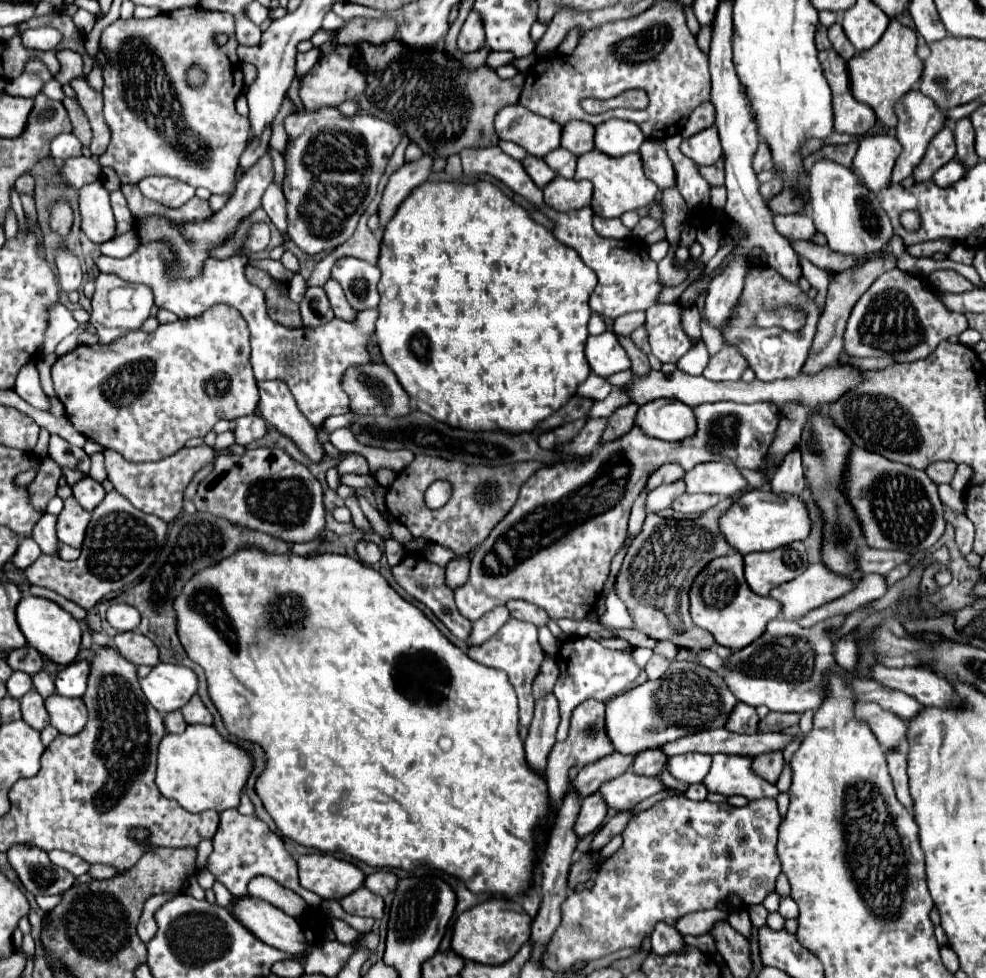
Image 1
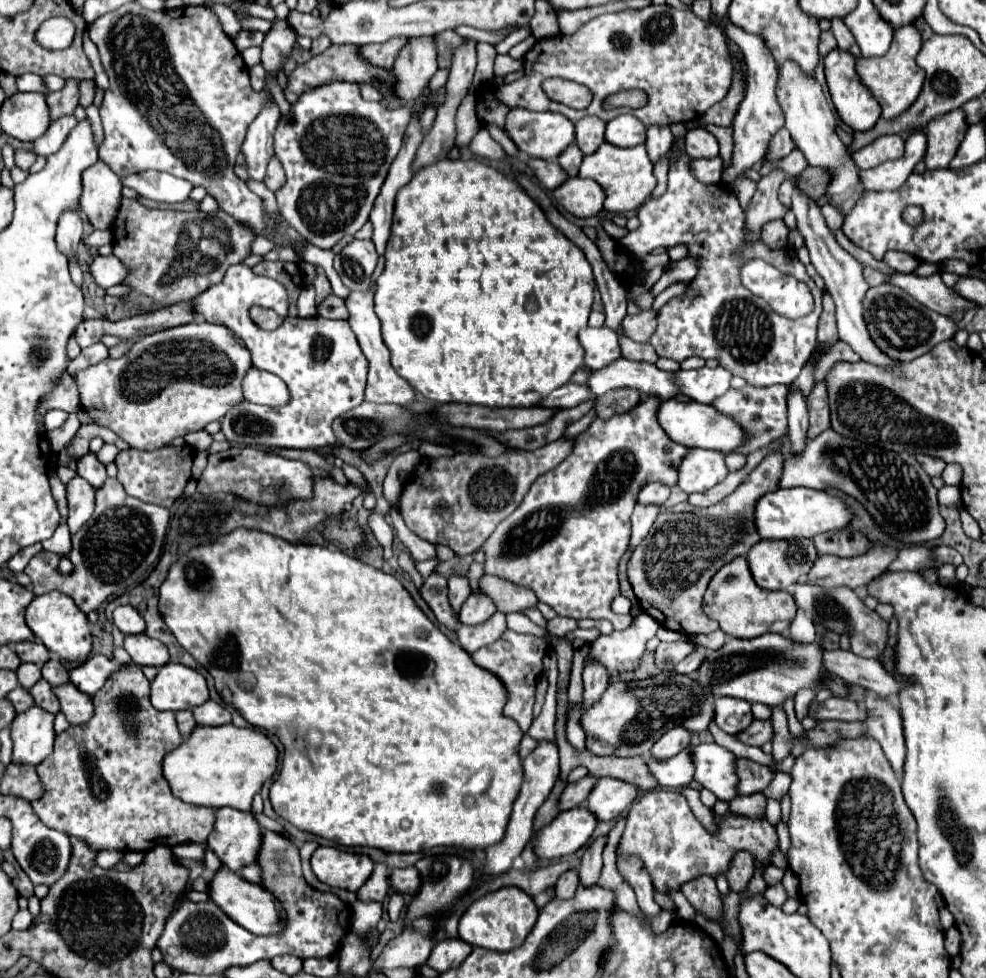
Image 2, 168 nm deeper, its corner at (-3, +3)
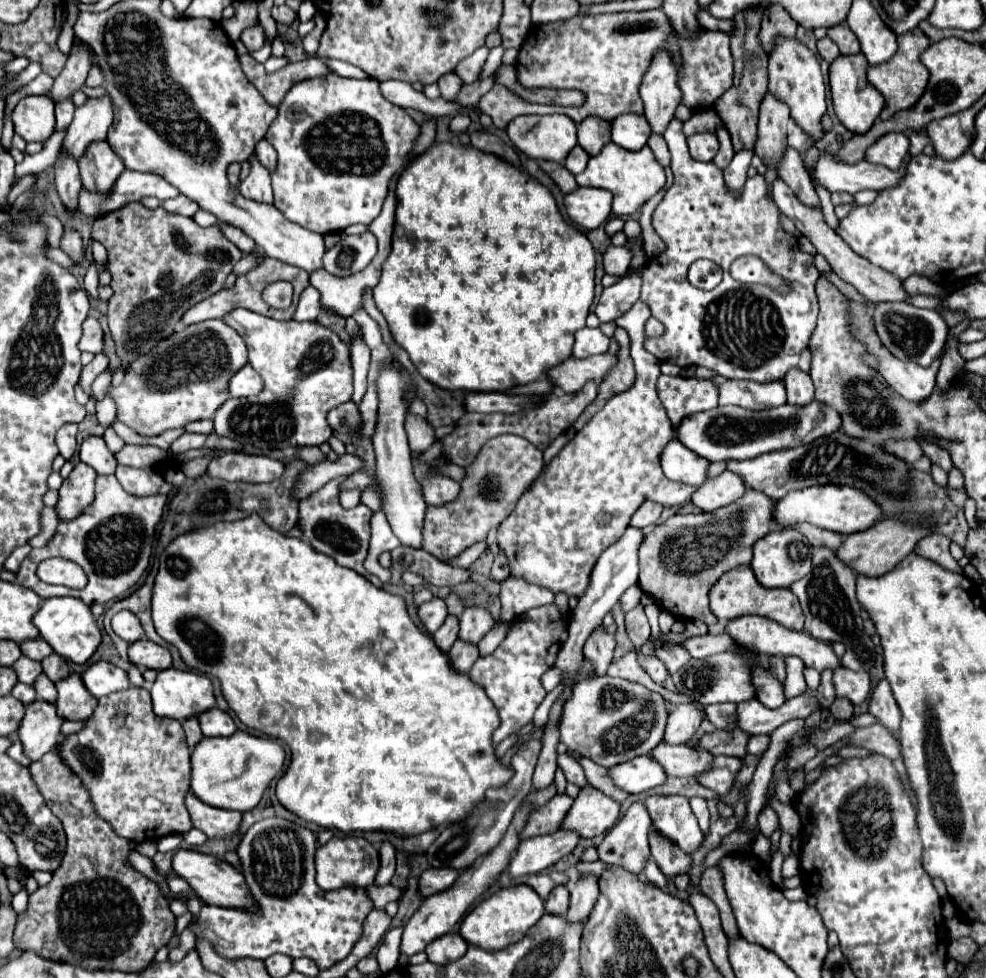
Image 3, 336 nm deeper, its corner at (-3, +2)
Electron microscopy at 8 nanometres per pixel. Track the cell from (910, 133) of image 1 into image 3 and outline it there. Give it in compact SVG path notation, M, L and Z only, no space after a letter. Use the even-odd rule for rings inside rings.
M821 151L817 163L813 165L813 169L809 169L809 175L815 185L825 187L829 193L845 191L855 195L863 189L883 191L897 185L905 175L905 163L899 171L891 173L887 171L887 167L877 167L873 163L867 163L865 159L849 165L841 159L835 159L835 153Z

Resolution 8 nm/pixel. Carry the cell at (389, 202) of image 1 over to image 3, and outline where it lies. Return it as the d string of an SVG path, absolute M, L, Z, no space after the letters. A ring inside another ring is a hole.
M447 73L447 75L443 75L437 81L437 85L441 89L441 97L447 99L447 101L453 101L457 97L457 93L459 93L459 89L461 89L463 83L461 83L461 79L455 73Z

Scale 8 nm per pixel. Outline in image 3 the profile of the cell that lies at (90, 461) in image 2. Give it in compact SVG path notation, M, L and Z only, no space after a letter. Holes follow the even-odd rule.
M91 435L81 443L81 461L91 465L99 475L111 475L117 469L115 453L111 453L105 447L105 441L101 435Z

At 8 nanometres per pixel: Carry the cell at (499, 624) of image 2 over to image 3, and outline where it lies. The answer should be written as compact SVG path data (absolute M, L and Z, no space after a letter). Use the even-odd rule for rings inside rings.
M455 641L455 645L449 651L449 665L451 665L453 671L467 675L469 669L473 667L473 663L477 661L477 657L479 657L477 645Z

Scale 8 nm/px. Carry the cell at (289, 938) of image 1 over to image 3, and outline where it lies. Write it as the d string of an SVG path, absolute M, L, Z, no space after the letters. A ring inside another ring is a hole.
M177 849L177 853L173 855L173 871L181 879L185 879L189 883L189 887L197 893L197 897L201 897L205 903L213 903L219 907L255 909L255 903L251 899L251 891L245 885L241 871L215 855L189 851L189 849Z

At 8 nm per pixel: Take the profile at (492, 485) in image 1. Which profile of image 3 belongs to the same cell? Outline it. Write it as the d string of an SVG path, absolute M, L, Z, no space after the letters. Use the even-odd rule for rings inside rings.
M499 435L489 439L475 463L467 467L467 477L461 481L461 493L453 503L427 507L423 527L423 549L441 561L459 557L467 547L483 541L491 527L499 525L517 505L519 497L539 477L543 469L543 451L519 435Z

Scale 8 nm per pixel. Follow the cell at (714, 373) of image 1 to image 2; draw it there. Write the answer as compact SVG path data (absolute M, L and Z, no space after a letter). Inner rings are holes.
M723 366L699 368L699 370L679 370L675 372L679 384L679 394L693 398L701 404L711 404L715 398L725 394L731 386L731 374Z

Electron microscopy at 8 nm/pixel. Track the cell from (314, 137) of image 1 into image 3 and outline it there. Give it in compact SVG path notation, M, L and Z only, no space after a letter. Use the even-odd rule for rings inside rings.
M329 73L329 75L323 75L323 77L313 77L313 79L299 81L299 83L295 83L287 91L285 99L279 105L279 113L277 113L275 121L271 123L267 135L265 135L265 139L277 151L277 167L275 167L275 171L271 171L271 185L273 185L273 195L275 195L275 207L289 221L299 223L301 227L307 227L307 229L311 229L315 233L321 233L321 235L339 233L339 231L343 231L345 227L349 227L353 223L365 223L365 225L369 225L381 213L383 201L385 201L385 197L389 193L389 183L403 169L403 165L407 163L407 159L411 157L411 151L413 151L415 141L417 141L419 135L421 135L421 127L409 117L409 113L405 109L393 105L391 101L387 101L381 95L379 81L375 81L375 79L347 79L347 77L341 77L337 73Z

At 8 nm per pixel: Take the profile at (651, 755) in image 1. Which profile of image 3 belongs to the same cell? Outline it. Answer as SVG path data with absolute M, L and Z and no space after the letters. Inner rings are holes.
M693 703L677 705L669 713L669 719L667 719L665 743L671 743L671 745L689 743L689 739L697 733L701 721L703 721L703 713L697 705L693 705Z

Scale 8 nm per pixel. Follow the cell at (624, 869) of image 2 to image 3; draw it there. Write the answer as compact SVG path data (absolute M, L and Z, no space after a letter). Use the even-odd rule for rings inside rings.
M635 801L623 819L597 845L599 859L607 865L621 865L631 873L641 873L651 857L647 831L651 827L643 801Z

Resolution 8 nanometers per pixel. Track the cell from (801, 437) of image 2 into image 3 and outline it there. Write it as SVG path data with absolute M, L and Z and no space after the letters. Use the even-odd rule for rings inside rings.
M793 369L785 373L785 387L787 387L787 401L791 405L807 405L813 399L813 381L809 373L801 369Z

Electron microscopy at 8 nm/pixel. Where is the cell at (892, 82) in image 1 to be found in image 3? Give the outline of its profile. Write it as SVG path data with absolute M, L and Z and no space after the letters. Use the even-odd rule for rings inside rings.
M915 27L913 31L899 35L899 51L897 51L897 55L893 55L893 59L889 59L889 63L881 63L881 67L869 67L867 79L885 97L885 107L881 111L881 119L891 119L897 111L911 109L925 93L927 81L929 81L929 71L919 61L919 55L929 47L929 43L931 43L929 37L919 27Z

